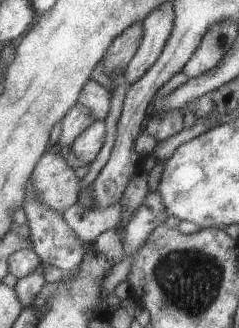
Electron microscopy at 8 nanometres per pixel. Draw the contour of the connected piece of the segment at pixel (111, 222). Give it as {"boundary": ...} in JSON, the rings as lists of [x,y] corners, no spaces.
{"boundary":[[[119,202],[91,210],[75,203],[66,207],[60,214],[81,242],[93,245],[100,233],[106,229],[117,229],[122,223],[123,210],[124,207]]]}

